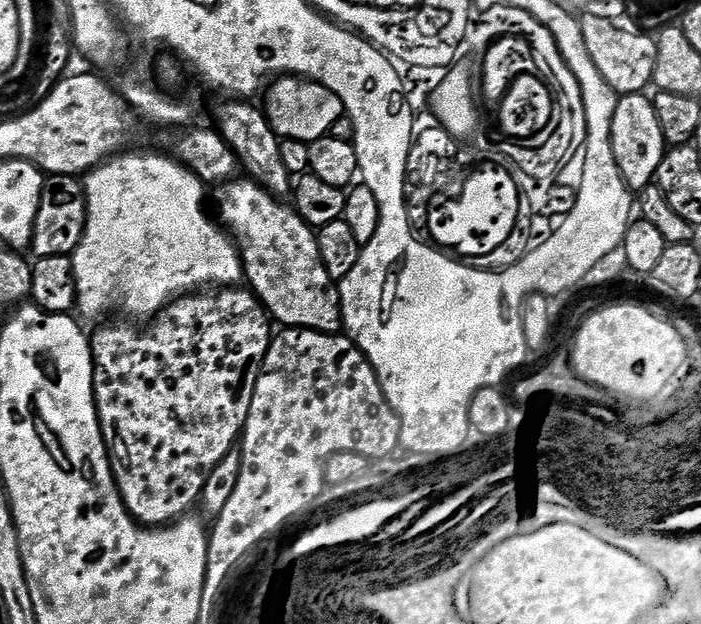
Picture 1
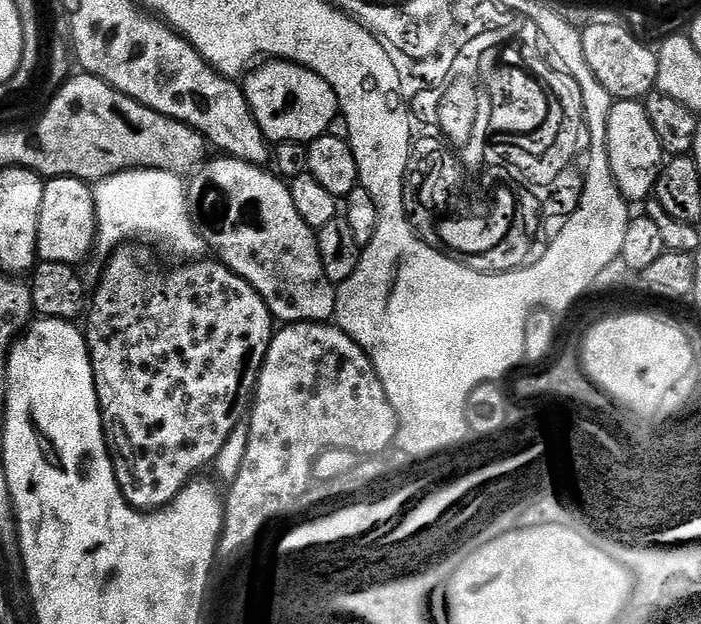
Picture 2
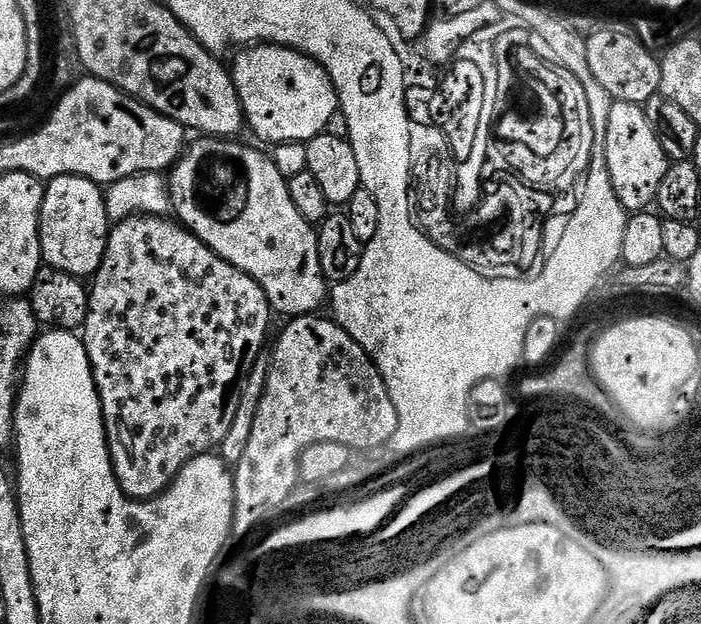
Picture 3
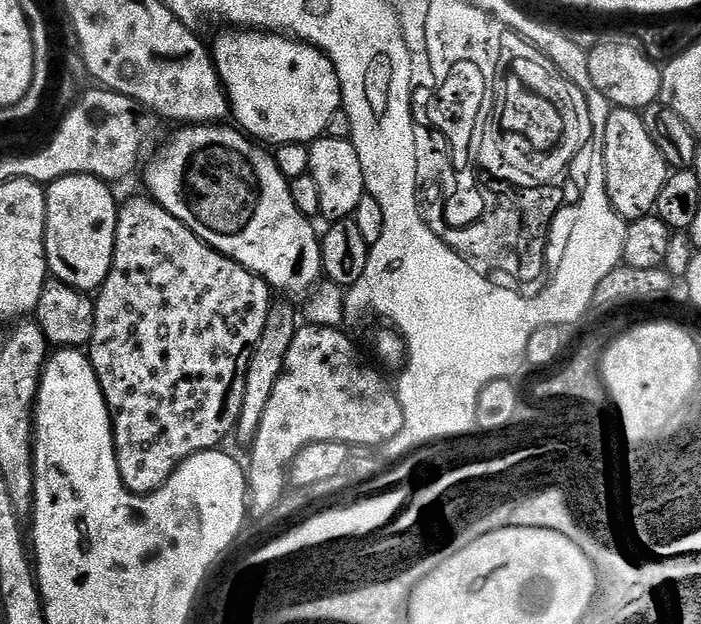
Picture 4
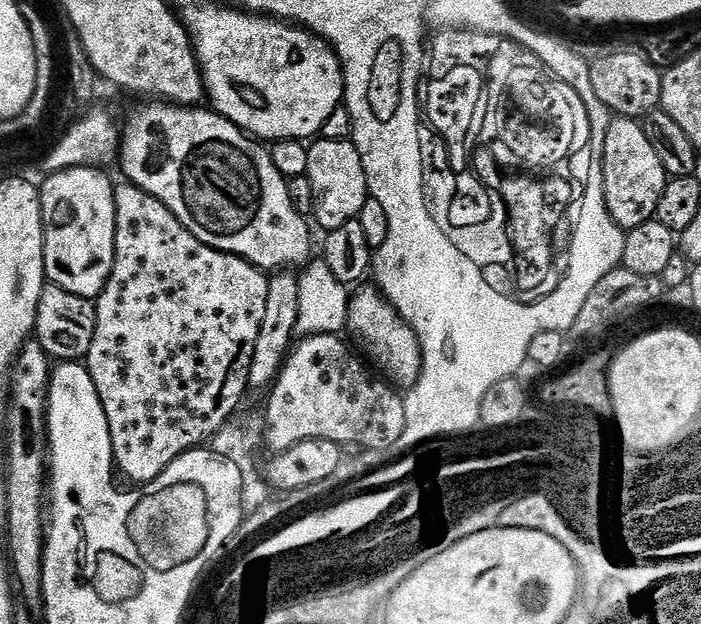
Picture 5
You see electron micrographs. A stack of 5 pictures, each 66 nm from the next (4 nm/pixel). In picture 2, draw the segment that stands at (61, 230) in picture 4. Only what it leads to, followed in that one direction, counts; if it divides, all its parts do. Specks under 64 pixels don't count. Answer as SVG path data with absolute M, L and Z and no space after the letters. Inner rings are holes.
M53 176L45 183L42 194L42 214L38 218L38 246L36 254L40 260L62 262L73 266L87 258L96 248L96 207L92 188L85 181L73 176Z

